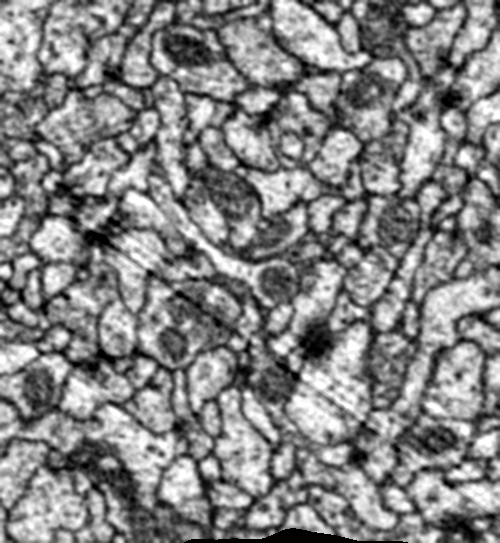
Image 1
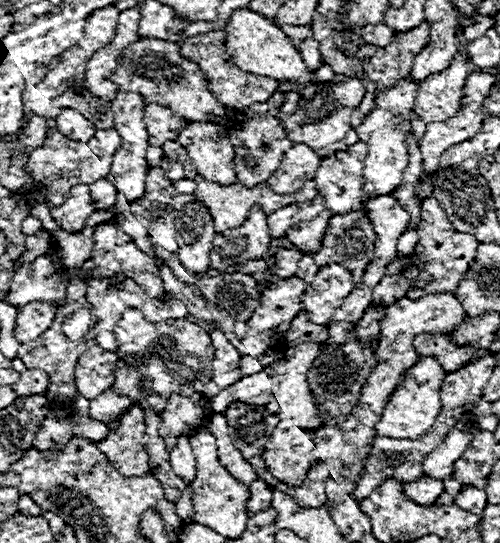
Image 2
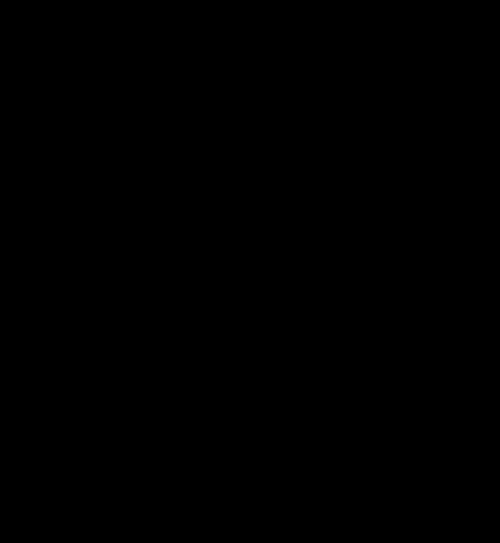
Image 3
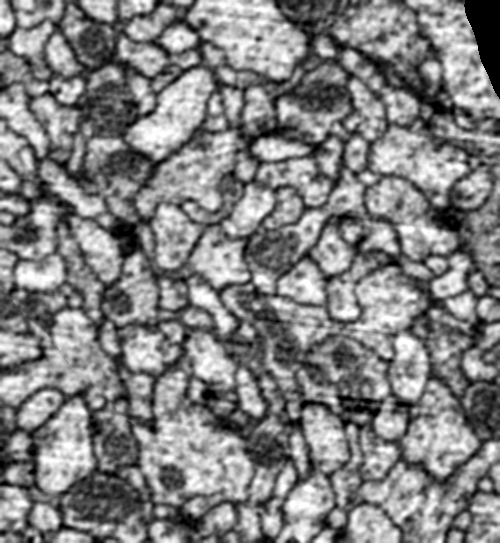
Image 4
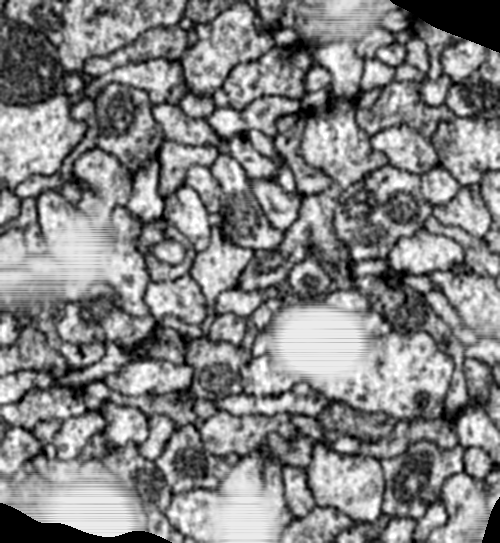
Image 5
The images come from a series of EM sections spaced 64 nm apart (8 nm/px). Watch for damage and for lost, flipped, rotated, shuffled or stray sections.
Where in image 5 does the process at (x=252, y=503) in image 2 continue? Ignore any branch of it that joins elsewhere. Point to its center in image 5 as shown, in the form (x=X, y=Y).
(x=488, y=351)

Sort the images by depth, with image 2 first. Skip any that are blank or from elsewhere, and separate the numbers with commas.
2, 1, 5, 4

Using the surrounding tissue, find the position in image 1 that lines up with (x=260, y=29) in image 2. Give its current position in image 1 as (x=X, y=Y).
(x=298, y=14)

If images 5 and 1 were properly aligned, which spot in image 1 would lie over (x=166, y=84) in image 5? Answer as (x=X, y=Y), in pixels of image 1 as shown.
(x=135, y=79)

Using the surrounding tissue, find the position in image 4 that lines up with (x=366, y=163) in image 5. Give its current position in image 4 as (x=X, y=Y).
(x=380, y=341)

